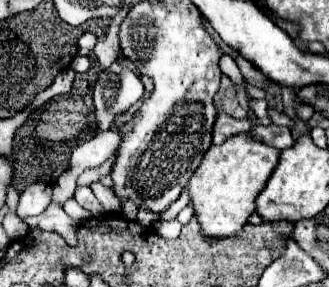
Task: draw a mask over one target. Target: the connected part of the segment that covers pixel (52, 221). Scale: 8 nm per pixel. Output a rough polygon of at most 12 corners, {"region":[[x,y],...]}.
{"region":[[52,202],[40,216],[22,218],[28,226],[58,232],[76,242],[78,222]]}

